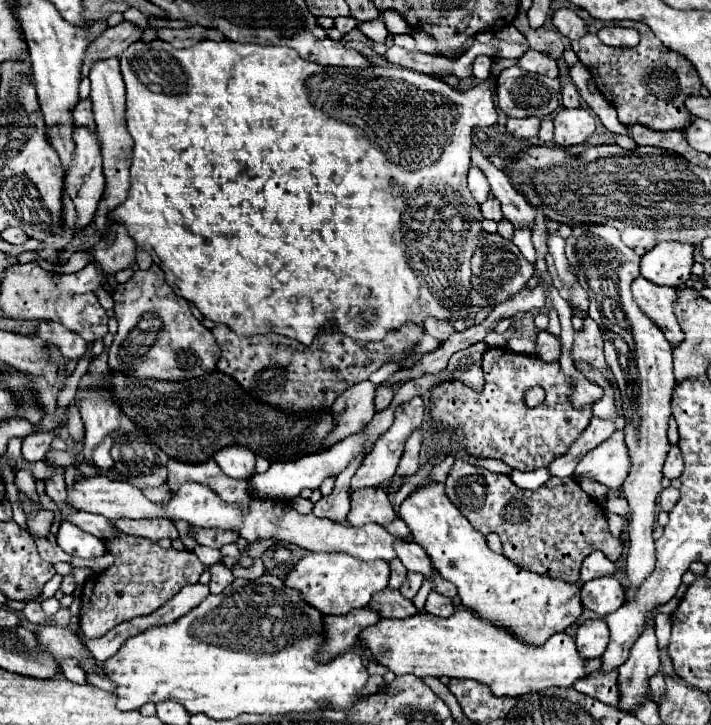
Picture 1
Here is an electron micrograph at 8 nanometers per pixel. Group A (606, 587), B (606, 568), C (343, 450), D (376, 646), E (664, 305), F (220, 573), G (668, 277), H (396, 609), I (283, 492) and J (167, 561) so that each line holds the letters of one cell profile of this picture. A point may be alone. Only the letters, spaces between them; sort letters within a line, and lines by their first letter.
A
B
C I
D
E
F
G
H
J

